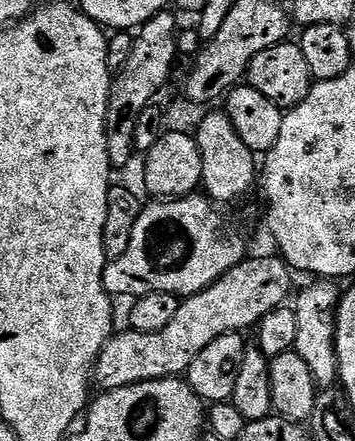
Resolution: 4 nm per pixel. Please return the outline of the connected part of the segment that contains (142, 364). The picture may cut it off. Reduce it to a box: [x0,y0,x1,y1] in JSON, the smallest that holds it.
[94,254,293,392]

